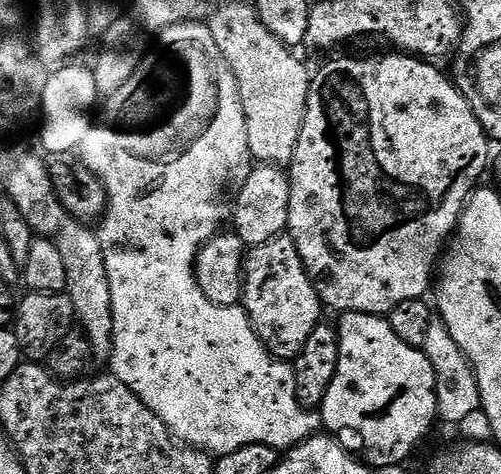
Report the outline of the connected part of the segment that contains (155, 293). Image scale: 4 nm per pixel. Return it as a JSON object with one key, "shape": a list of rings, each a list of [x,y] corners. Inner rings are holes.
{"shape":[[[203,21],[174,23],[158,32],[159,44],[151,52],[144,54],[138,67],[106,100],[107,108],[103,111],[103,120],[91,127],[88,135],[77,150],[78,157],[83,158],[82,166],[94,178],[99,180],[107,194],[107,209],[103,212],[97,234],[101,241],[101,253],[105,257],[105,273],[109,273],[109,293],[113,305],[113,337],[111,338],[111,354],[109,356],[110,374],[115,375],[141,402],[166,425],[168,431],[180,444],[190,445],[198,450],[218,457],[228,455],[245,445],[269,445],[276,449],[290,449],[306,439],[310,439],[321,427],[321,415],[318,410],[303,407],[297,401],[295,388],[295,369],[290,362],[275,359],[269,354],[263,342],[257,337],[253,325],[249,321],[242,306],[215,307],[213,301],[201,293],[195,280],[195,258],[203,244],[220,234],[223,218],[228,218],[229,207],[219,203],[223,195],[223,186],[227,178],[242,165],[248,162],[247,134],[245,133],[245,113],[241,109],[237,80],[229,69],[225,57],[221,57],[221,49],[217,49],[217,41],[213,41],[210,26]]]}

